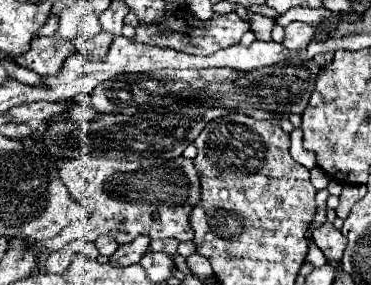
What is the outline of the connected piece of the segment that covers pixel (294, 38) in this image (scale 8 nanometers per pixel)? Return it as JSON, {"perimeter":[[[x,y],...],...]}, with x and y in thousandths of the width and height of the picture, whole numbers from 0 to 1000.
{"perimeter":[[[784,81],[768,95],[763,158],[774,172],[822,172],[849,123],[849,95],[827,81]]]}

